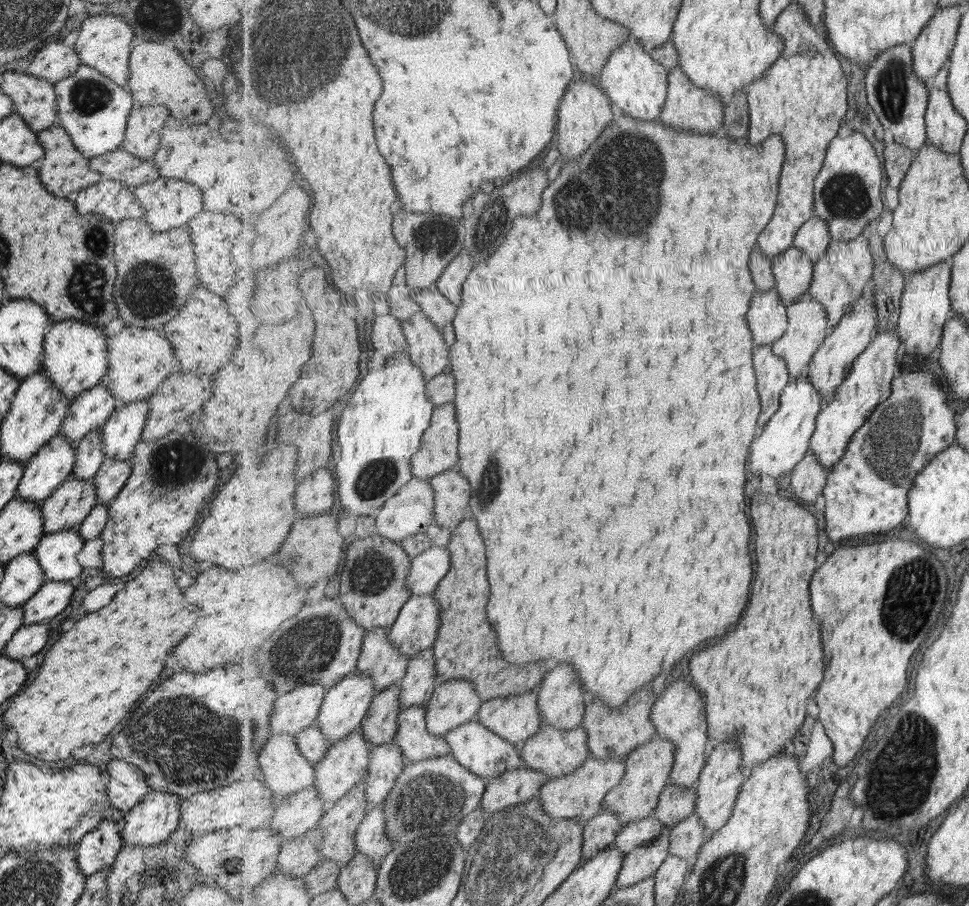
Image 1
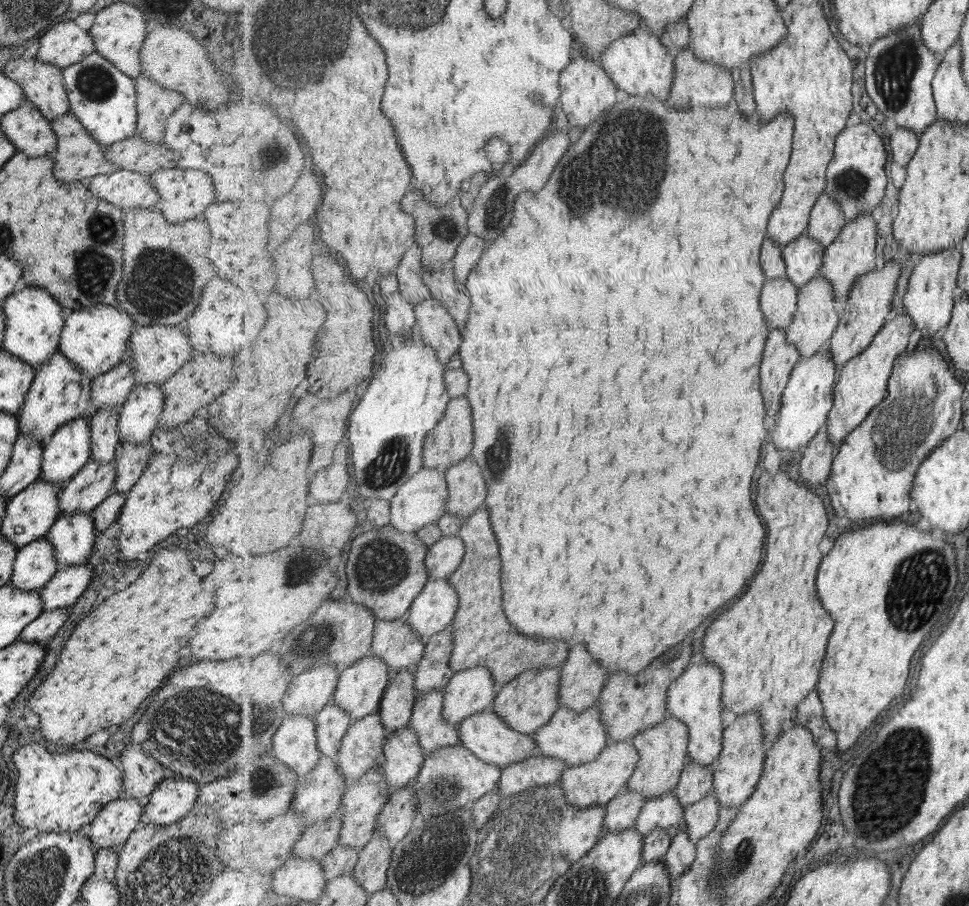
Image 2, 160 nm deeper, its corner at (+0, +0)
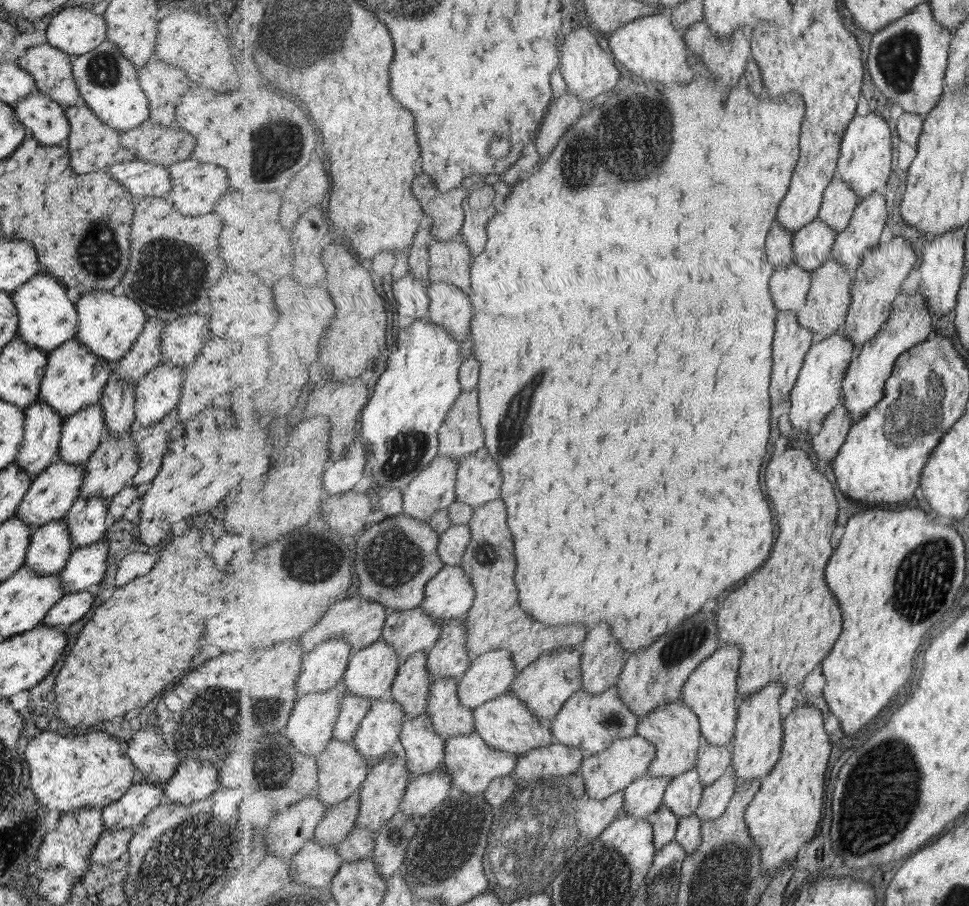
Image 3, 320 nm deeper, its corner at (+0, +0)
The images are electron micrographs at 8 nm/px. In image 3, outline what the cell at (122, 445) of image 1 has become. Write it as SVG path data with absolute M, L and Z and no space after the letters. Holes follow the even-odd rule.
M158 363L133 387L134 427L146 427L159 422L180 397L184 367L174 367L169 363Z

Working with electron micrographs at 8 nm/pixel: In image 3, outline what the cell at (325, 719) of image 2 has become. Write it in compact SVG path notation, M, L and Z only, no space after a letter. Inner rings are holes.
M348 694L342 702L340 717L333 731L333 739L339 742L351 742L357 735L357 728L361 727L364 718L373 706L373 700Z

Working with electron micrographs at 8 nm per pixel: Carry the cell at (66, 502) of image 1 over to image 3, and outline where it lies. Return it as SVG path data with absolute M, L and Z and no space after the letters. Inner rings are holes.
M135 427L130 428L122 437L113 435L103 437L96 449L89 455L87 462L83 464L86 473L78 497L99 497L108 500L123 487L131 484L132 476L138 469L138 454L135 443L131 441L134 429Z

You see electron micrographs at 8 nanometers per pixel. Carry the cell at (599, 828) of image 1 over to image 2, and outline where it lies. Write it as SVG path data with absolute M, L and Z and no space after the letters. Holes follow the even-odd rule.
M627 787L623 789L607 804L603 835L633 828L638 822L646 801L646 797L641 792L631 792Z

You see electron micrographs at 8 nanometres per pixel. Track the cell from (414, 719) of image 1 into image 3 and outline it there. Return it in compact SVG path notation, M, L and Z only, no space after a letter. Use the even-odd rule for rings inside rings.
M441 677L432 681L427 712L433 727L446 741L450 737L475 733L475 710L460 701L459 678Z

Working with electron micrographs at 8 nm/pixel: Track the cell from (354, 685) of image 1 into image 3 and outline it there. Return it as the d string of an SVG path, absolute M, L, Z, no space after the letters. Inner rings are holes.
M381 638L352 655L343 682L350 694L373 702L385 700L389 697L400 667L401 658L397 649Z

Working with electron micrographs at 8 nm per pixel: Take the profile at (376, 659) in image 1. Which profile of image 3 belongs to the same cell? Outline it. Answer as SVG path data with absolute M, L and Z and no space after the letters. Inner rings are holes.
M423 607L389 612L382 638L397 649L403 665L412 654L435 648L442 625Z

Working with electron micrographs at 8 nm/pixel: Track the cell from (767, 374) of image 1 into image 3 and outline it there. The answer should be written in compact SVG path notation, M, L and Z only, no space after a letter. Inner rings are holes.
M785 310L778 315L776 324L776 338L772 344L774 348L774 365L771 374L771 392L772 392L772 421L773 426L779 426L779 416L789 413L792 408L792 390L799 381L799 374L804 368L804 362L808 352L815 344L816 334L806 326L803 326L796 315L797 312Z

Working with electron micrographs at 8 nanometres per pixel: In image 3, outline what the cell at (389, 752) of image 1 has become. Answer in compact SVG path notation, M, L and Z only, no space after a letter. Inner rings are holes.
M429 713L407 720L399 737L399 751L407 760L414 778L436 771L445 761L447 741L435 732L431 720Z

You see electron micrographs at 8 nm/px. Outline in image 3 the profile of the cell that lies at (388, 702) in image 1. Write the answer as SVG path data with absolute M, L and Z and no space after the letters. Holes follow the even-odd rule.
M428 651L412 654L400 667L389 697L404 706L407 719L427 712L432 679L428 669Z

